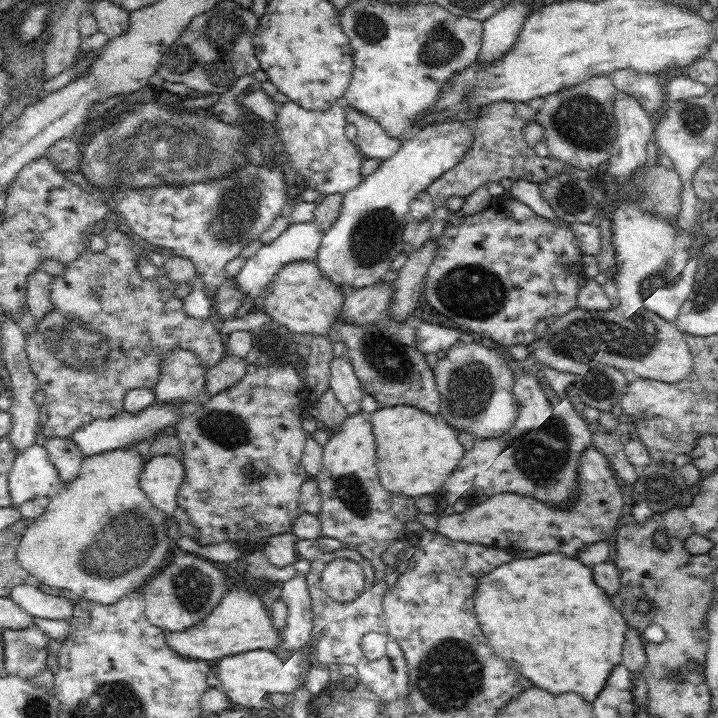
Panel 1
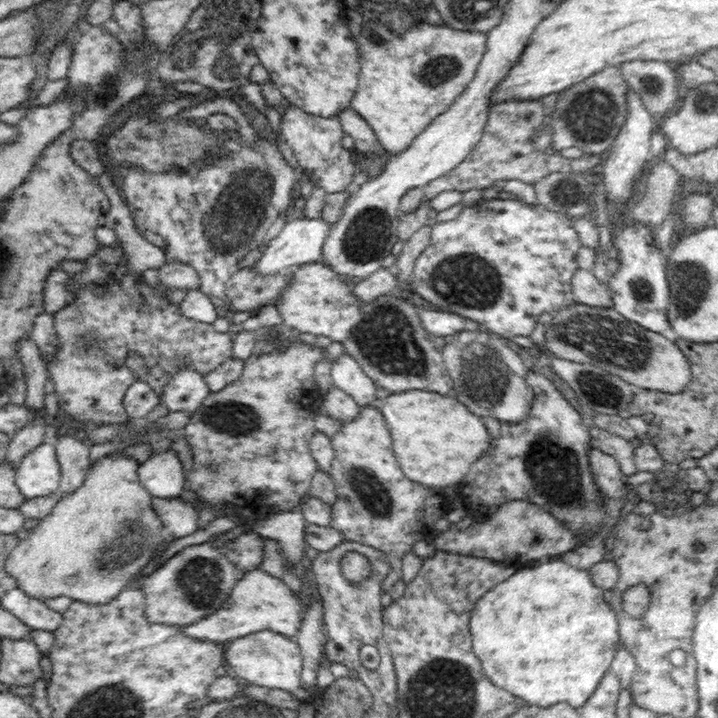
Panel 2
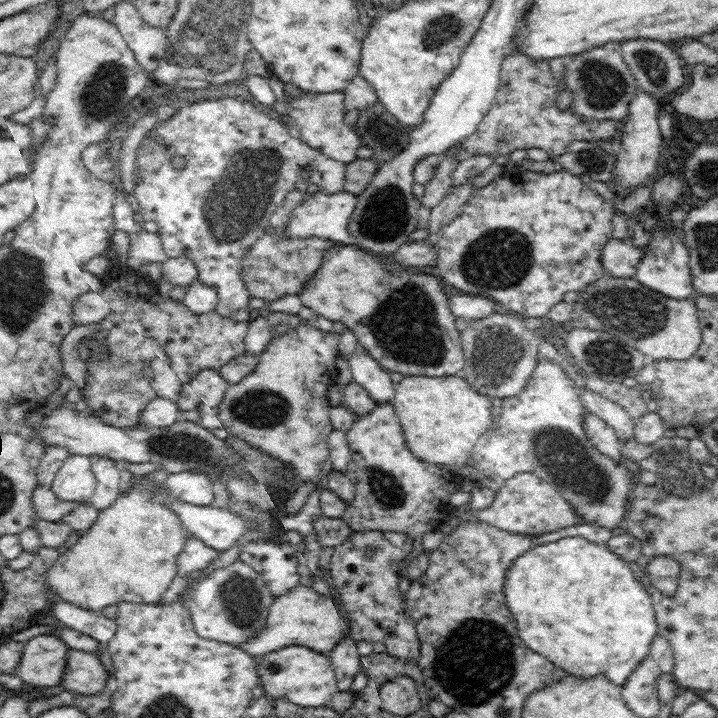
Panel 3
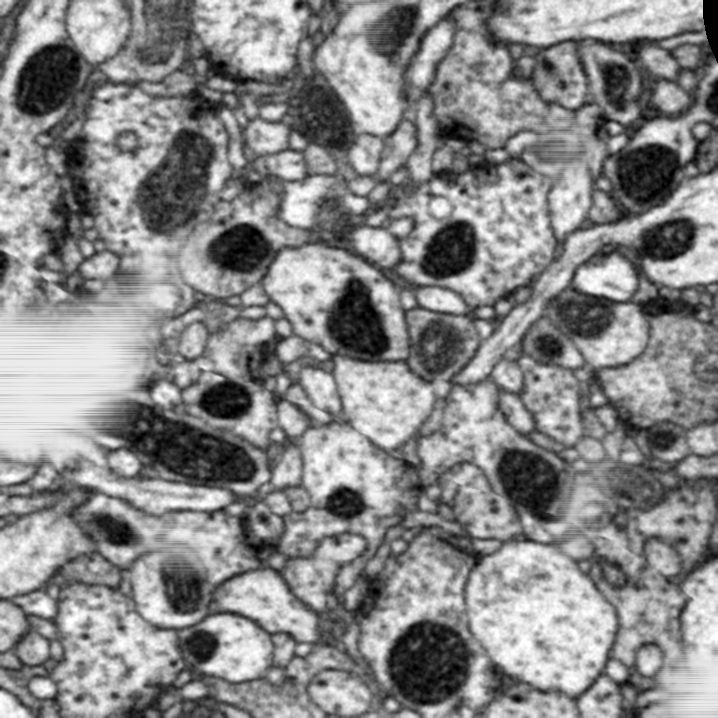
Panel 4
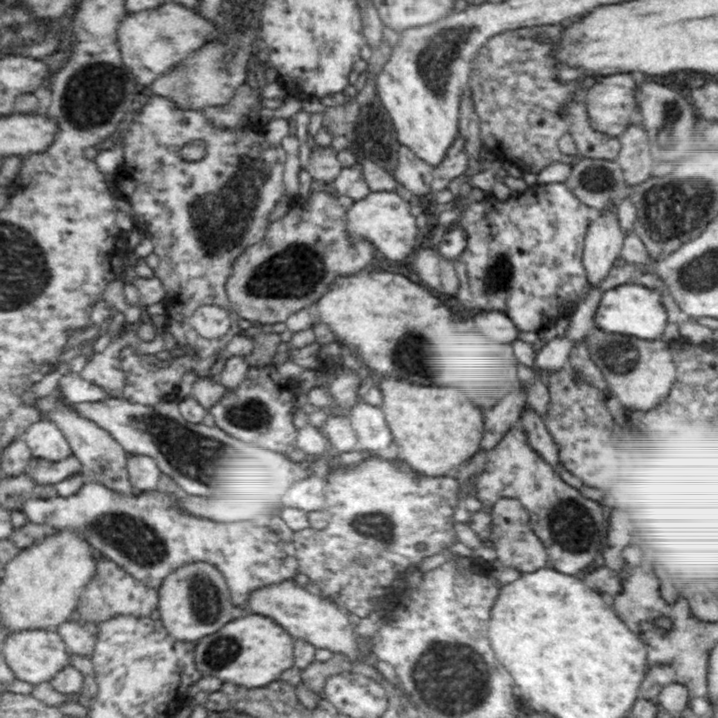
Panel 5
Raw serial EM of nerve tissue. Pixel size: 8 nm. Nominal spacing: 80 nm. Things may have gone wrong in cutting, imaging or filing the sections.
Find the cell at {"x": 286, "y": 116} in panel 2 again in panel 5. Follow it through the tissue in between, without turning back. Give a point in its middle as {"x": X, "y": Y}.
{"x": 324, "y": 165}

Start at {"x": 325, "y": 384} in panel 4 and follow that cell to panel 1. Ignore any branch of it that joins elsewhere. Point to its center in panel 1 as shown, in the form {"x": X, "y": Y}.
{"x": 344, "y": 383}

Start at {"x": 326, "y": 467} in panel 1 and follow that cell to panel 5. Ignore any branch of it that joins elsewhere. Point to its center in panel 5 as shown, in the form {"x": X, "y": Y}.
{"x": 381, "y": 510}

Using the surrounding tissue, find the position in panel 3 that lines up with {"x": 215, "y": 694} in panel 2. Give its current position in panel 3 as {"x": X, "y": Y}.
{"x": 257, "y": 712}

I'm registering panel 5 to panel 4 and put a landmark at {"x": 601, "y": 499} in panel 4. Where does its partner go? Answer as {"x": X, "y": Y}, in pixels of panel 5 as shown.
{"x": 637, "y": 541}

